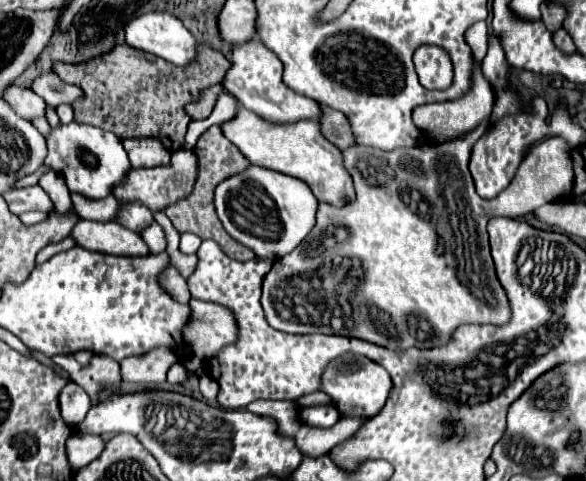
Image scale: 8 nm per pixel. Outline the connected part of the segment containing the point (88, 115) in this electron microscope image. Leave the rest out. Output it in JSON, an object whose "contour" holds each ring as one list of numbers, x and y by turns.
{"contour":[[121,44,107,56,99,56,99,60,75,66,55,64,53,72,63,82,75,84,85,92,85,98,73,104,77,124,91,124,115,132,121,140,155,136,169,152,175,152,185,146,185,132,191,122,191,116,183,108,187,104,187,94,197,102,203,90,223,82,229,68,231,62,209,46,199,46,199,62,191,64,191,68,175,68,149,52]]}

